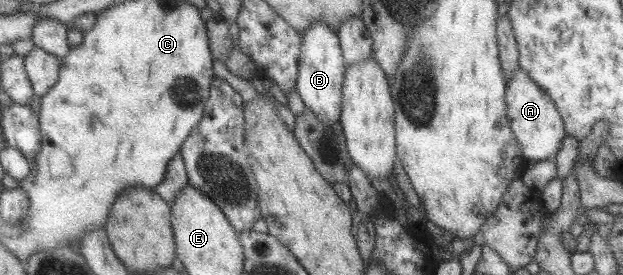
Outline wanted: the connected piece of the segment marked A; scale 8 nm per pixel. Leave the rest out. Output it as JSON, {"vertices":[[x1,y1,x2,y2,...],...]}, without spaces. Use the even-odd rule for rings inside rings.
{"vertices":[[518,67,506,83,505,101,510,131,517,141,521,156,532,162,539,162,539,160,548,158,553,160,556,151,560,148,562,139,566,136,566,132,564,132,563,122,555,104,544,92,544,89,538,87,528,77,528,73]]}

